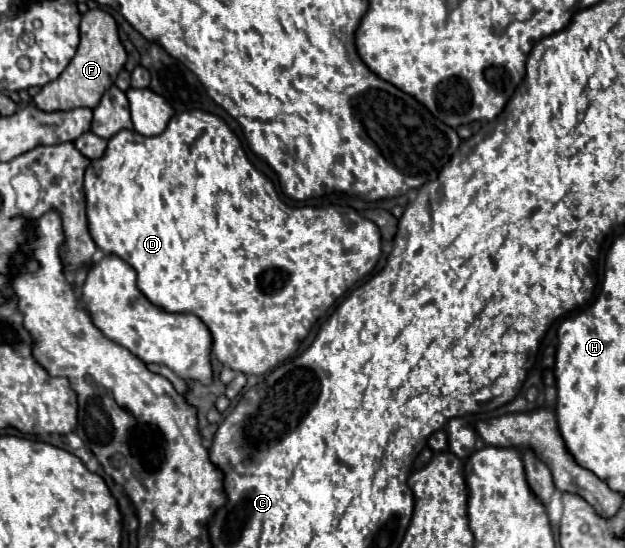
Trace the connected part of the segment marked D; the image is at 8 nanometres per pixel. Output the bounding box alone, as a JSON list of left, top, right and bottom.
[85,110,381,374]

